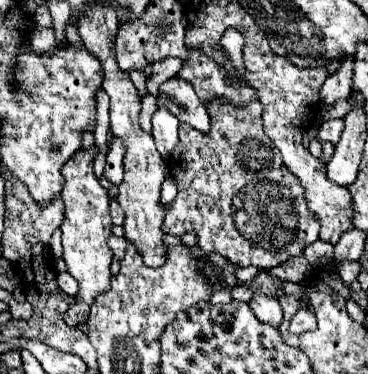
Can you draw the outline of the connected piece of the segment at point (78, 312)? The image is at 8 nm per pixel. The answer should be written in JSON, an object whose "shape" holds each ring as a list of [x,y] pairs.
{"shape":[[[97,146],[89,150],[75,152],[67,164],[63,164],[61,174],[65,178],[61,196],[65,200],[65,220],[61,224],[63,232],[63,258],[69,274],[79,282],[79,292],[75,304],[65,312],[65,322],[69,326],[77,326],[85,322],[85,310],[89,310],[93,298],[101,292],[107,292],[111,284],[111,250],[107,240],[111,236],[111,214],[109,214],[109,198],[107,190],[99,184],[93,174],[93,158],[97,154]]]}

